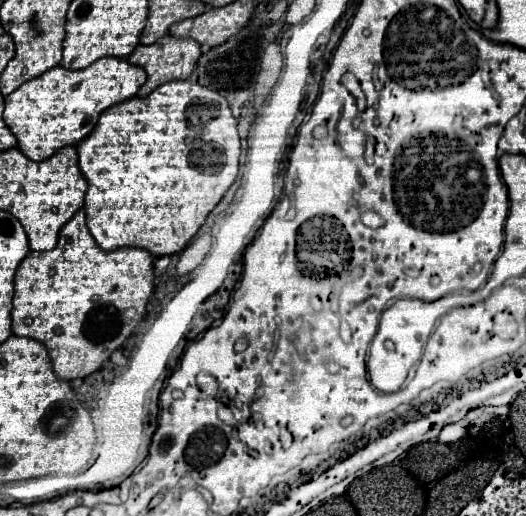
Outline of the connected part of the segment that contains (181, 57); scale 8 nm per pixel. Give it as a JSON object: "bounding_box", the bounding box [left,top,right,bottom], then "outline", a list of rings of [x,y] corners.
{"bounding_box":[127,36,201,98],"outline":[[[163,36],[151,46],[139,44],[127,58],[129,64],[141,66],[147,72],[147,82],[137,92],[139,98],[149,96],[157,86],[171,80],[187,80],[201,56],[195,40]]]}

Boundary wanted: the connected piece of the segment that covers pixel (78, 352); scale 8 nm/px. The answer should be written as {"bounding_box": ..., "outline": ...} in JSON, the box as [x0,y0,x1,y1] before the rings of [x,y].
{"bounding_box":[13,210,153,380],"outline":[[[79,210],[59,232],[59,242],[49,252],[29,252],[29,256],[19,264],[15,274],[15,294],[13,294],[13,334],[33,338],[45,344],[53,372],[61,380],[85,378],[101,368],[109,356],[121,348],[129,338],[133,328],[145,316],[145,306],[153,292],[153,256],[139,248],[119,248],[105,252],[97,246],[85,224],[85,212]]]}

